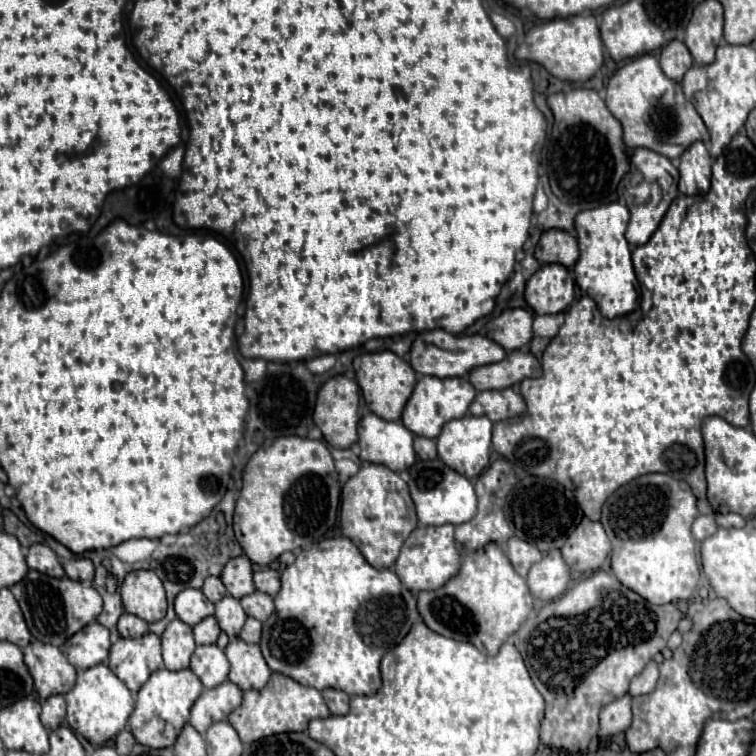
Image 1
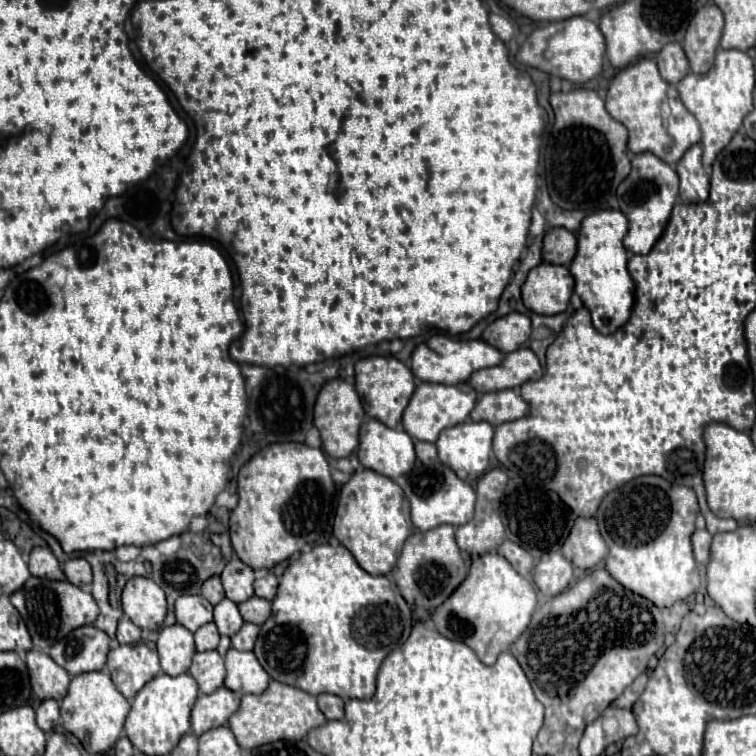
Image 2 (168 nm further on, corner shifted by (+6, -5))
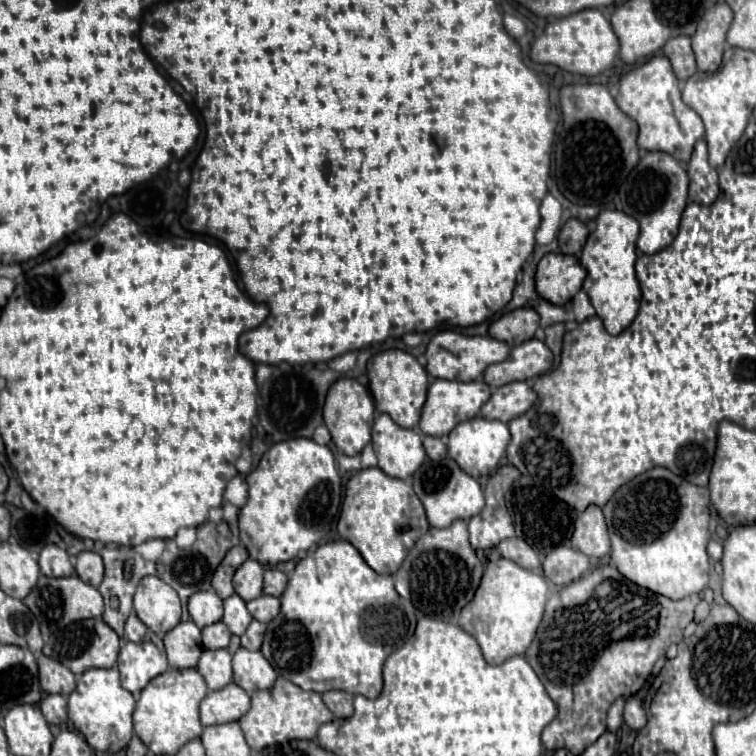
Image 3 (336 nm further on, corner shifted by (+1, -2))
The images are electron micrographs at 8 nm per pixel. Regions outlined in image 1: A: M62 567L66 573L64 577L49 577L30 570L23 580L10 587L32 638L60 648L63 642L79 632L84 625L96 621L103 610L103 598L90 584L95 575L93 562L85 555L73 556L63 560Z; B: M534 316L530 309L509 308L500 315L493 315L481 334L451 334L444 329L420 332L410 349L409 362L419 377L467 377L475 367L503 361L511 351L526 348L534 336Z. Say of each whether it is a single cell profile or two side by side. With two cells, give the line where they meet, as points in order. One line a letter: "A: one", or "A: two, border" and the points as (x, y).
A: two, border (65, 576), (77, 580), (89, 584)
B: two, border (484, 332), (497, 342), (506, 353)

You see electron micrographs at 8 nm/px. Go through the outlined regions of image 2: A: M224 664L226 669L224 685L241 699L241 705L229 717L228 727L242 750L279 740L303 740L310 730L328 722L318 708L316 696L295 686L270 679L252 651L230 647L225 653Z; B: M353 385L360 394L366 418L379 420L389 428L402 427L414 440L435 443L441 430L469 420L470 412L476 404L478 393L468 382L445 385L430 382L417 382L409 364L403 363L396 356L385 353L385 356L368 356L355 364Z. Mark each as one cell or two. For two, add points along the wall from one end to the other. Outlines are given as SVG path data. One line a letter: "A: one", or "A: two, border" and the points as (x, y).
A: two, border (270, 679), (265, 689), (259, 694), (246, 693), (240, 697)
B: two, border (417, 382), (402, 411), (399, 423), (401, 425)

